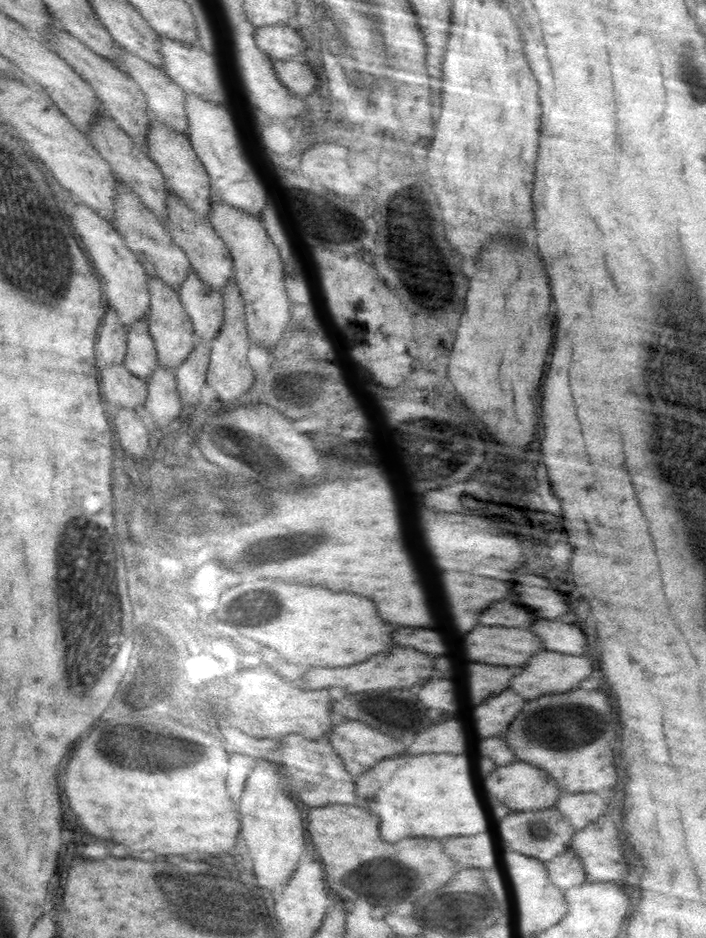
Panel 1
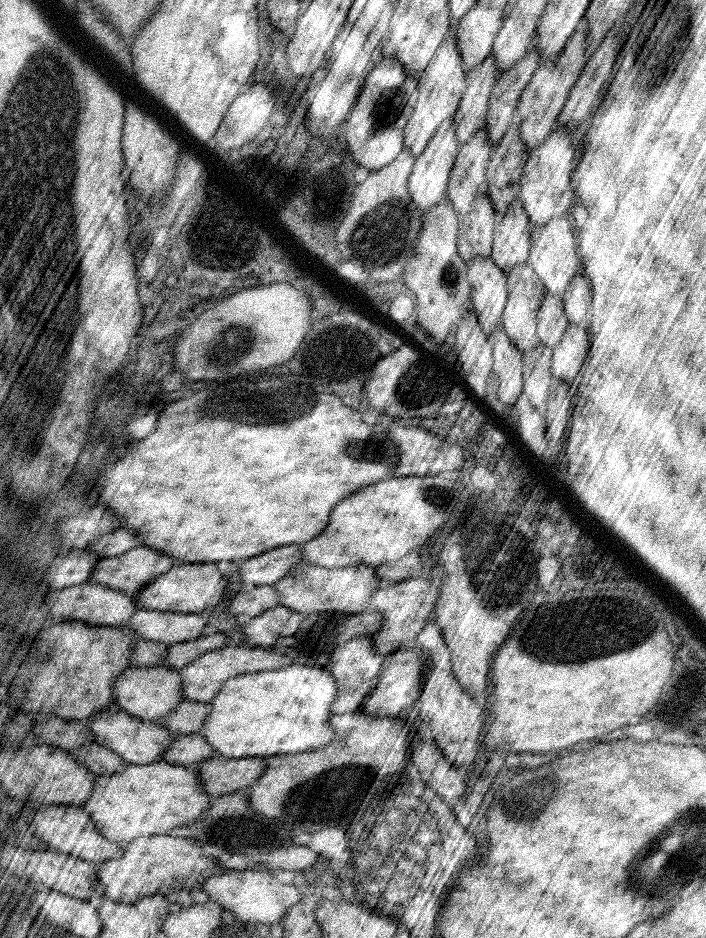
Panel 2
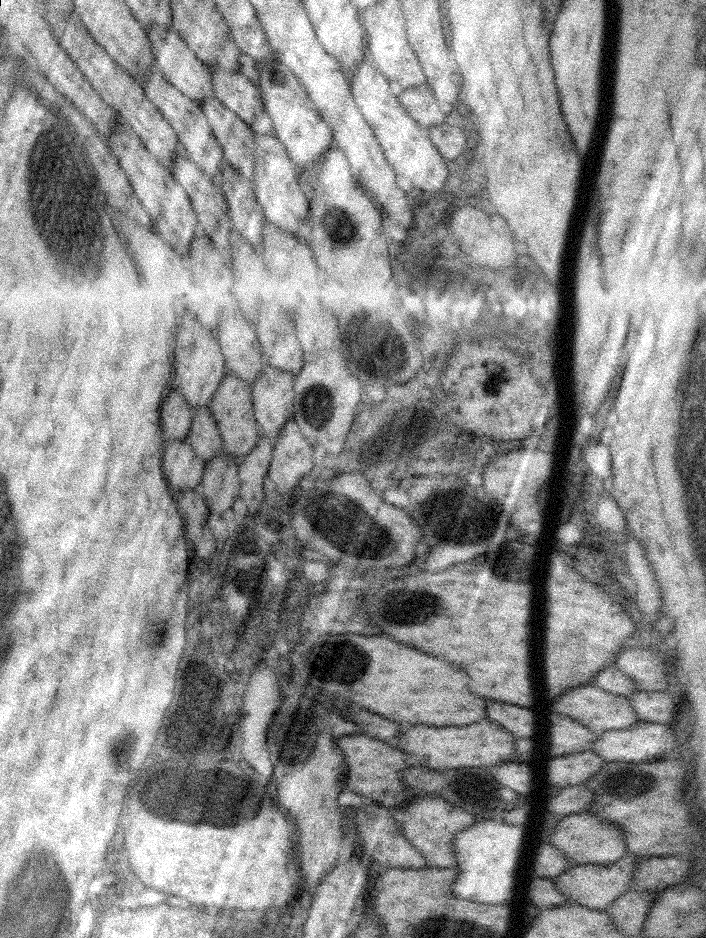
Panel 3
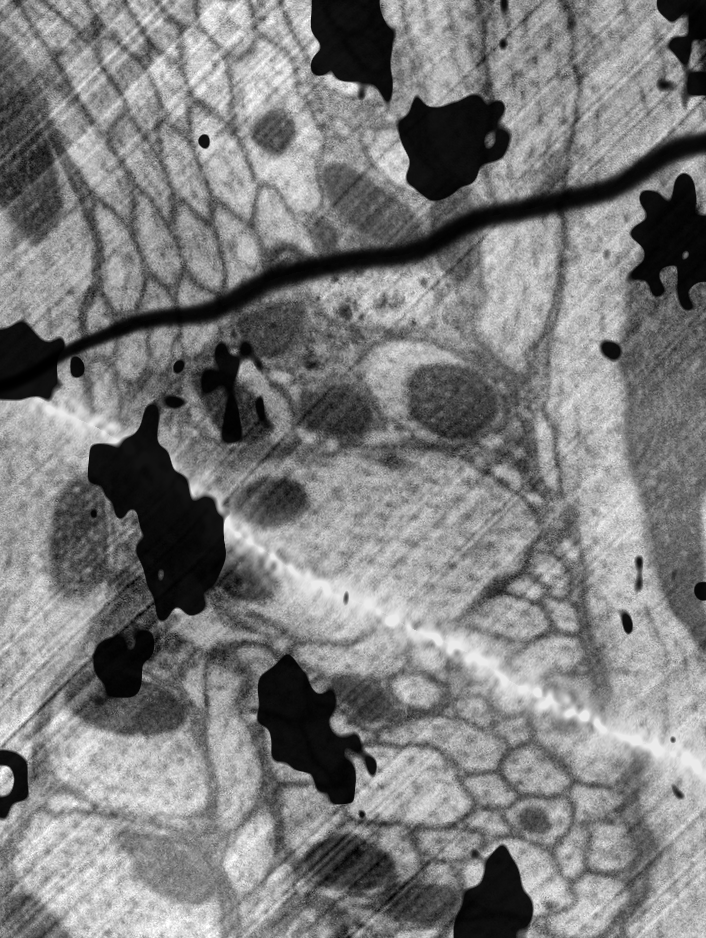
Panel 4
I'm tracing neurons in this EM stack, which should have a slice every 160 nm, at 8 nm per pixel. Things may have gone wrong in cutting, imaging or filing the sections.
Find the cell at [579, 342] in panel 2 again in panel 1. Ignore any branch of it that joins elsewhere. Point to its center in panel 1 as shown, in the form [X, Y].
[121, 389]

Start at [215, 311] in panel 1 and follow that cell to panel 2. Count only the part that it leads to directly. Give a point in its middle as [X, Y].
[488, 289]

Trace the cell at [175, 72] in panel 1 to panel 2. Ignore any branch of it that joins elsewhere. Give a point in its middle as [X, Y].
[440, 87]

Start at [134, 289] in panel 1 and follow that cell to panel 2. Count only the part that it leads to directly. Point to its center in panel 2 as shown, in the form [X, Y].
[553, 255]

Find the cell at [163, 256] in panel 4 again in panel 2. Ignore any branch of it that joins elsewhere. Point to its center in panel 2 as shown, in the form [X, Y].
[510, 245]

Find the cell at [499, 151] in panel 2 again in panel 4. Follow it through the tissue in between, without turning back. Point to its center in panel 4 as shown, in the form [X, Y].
[140, 158]

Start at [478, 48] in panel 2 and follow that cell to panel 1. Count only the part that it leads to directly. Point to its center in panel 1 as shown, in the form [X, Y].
[114, 14]

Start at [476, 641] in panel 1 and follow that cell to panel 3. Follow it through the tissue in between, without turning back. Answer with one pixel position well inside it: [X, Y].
[597, 711]

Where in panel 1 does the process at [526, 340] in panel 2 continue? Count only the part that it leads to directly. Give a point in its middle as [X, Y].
[170, 327]

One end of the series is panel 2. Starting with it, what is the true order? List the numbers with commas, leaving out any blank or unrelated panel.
2, 3, 4, 1

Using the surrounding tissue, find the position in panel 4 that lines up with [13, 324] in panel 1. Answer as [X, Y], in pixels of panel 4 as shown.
[3, 276]

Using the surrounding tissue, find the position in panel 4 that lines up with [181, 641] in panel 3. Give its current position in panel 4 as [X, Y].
[114, 544]

